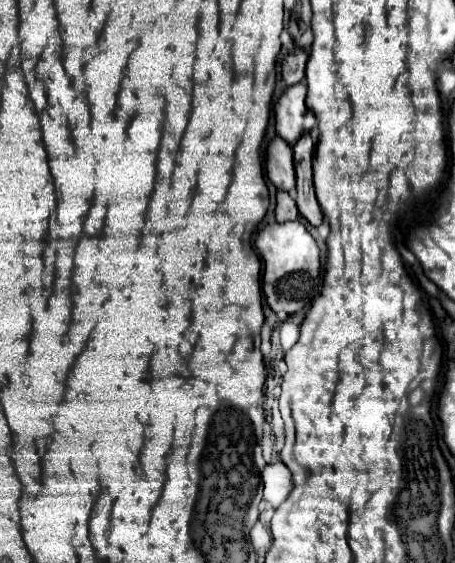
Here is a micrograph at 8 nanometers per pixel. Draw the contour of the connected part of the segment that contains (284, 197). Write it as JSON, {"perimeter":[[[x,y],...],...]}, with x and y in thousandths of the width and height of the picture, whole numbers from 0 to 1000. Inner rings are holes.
{"perimeter":[[[611,341],[607,345],[607,391],[611,394],[633,394],[633,391],[655,391],[655,369],[651,359],[633,341]]]}

